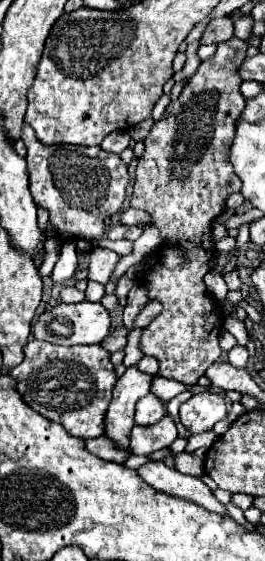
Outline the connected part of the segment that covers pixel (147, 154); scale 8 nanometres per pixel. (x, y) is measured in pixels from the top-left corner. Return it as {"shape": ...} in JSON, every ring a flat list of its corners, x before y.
{"shape":[[236,36,218,44,216,54,200,64,192,76,194,80,184,86,180,98,168,104,162,120,154,122,136,168,130,206,150,212,154,218,152,224,160,228,164,242,172,244,176,238,176,246,188,256,188,262,174,270,166,268,158,258,146,266,142,278,150,286,148,298,158,298,164,310,144,328,140,348,146,356,160,360,160,376,182,384,196,384,206,368,222,354,218,346,224,324,222,304,208,294,202,278,208,272,206,262,216,256,210,240,212,222,226,208,228,194,240,192,242,188,228,162,228,154,236,132,234,122,246,106,246,98,240,92,240,64,246,58,246,50,248,44]]}

